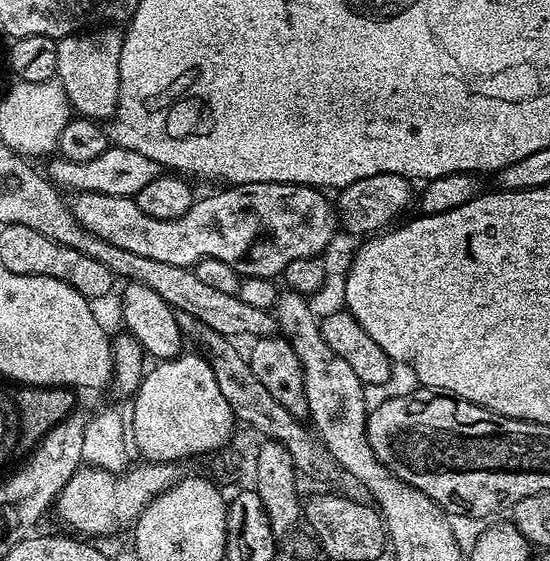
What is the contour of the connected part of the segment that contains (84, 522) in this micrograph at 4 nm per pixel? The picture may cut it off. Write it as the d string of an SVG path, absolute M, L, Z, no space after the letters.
M139 463L125 467L119 474L109 472L107 467L81 466L56 497L54 512L60 515L60 520L66 527L73 528L68 530L84 538L108 538L127 524L128 527L135 525L142 509L158 494L172 487L178 479L175 463Z

